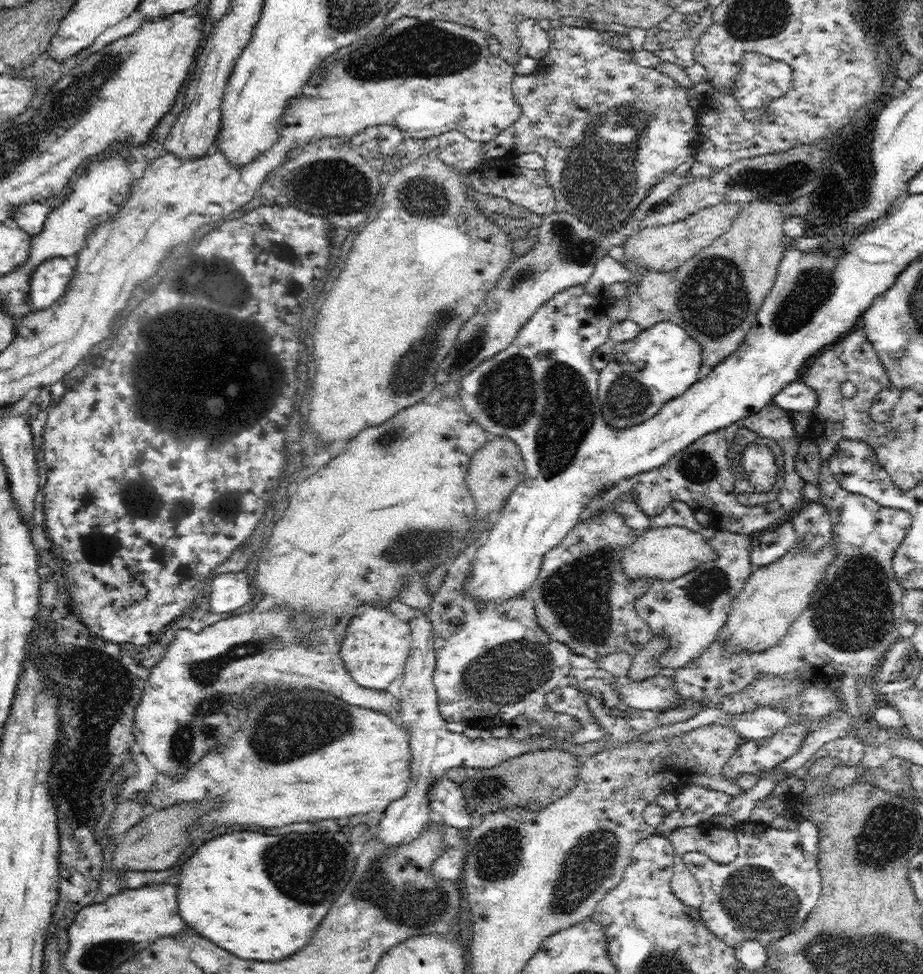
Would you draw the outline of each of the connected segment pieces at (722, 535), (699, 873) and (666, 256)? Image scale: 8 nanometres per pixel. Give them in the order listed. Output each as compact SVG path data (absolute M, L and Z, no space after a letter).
M674 500L658 516L651 517L652 527L683 526L701 534L716 552L717 557L696 566L681 578L672 581L655 581L646 594L636 599L635 607L640 618L650 626L650 638L662 633L670 639L668 650L658 658L658 663L669 671L682 668L720 637L734 599L751 576L751 535L733 533L720 526L702 527L694 517L695 511L684 502Z
M742 818L734 826L739 854L729 864L702 864L702 854L690 851L683 856L684 865L695 876L703 894L699 906L701 922L728 946L734 948L742 940L759 940L764 946L776 942L802 925L819 903L822 883L818 868L820 846L818 828L808 820L800 821L796 830L775 830L766 824Z
M718 203L701 208L696 214L678 222L642 229L625 240L625 257L628 261L637 263L637 266L647 266L647 270L673 271L722 236L732 226L741 209L742 205L739 203Z

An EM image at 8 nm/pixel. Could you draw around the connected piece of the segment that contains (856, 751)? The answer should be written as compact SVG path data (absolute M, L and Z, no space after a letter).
M844 736L840 740L834 740L830 743L824 744L820 750L816 751L816 754L812 758L808 759L808 762L800 768L796 768L794 775L797 779L804 779L808 774L808 769L818 758L822 756L837 757L841 764L848 766L860 766L861 760L865 753L866 744L862 740L858 740L853 736Z

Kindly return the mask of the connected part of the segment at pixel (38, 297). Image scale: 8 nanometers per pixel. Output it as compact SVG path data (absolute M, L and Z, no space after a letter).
M62 256L48 258L30 274L30 303L34 310L52 307L66 294L73 268Z

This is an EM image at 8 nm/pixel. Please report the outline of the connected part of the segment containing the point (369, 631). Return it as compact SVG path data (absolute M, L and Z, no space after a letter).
M360 606L346 630L344 644L340 646L340 657L346 664L346 670L358 685L384 692L404 674L405 662L412 646L411 628L407 622L398 620L386 606Z

